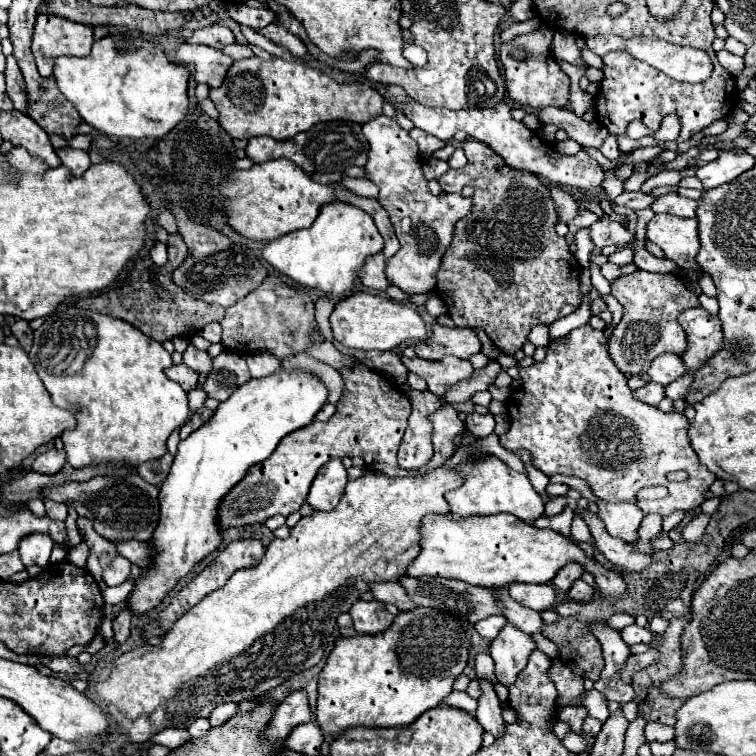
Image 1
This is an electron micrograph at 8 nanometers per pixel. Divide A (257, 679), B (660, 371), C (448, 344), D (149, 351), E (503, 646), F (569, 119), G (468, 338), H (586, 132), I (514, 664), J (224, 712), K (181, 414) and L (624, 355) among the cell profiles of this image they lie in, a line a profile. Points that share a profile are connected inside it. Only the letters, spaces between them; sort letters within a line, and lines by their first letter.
A
B
C G
D K
E I
F H
J
L

